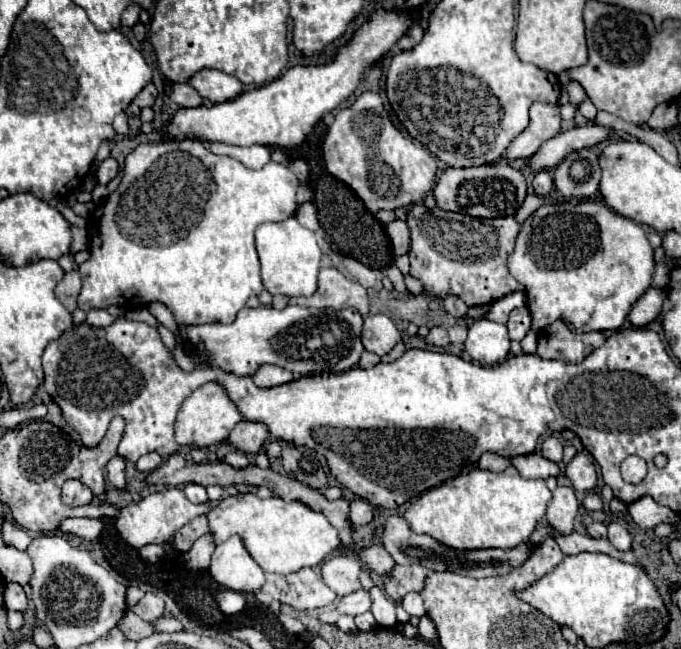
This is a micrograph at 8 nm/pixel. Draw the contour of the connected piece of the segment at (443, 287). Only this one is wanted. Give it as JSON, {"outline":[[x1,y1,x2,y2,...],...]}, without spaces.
{"outline":[[412,205,406,223,410,227,410,275,422,281,424,293,438,299,456,295,472,307,494,303,524,289,508,271,508,257,520,233,520,225,514,217,474,219,438,207,426,209,424,205]]}

